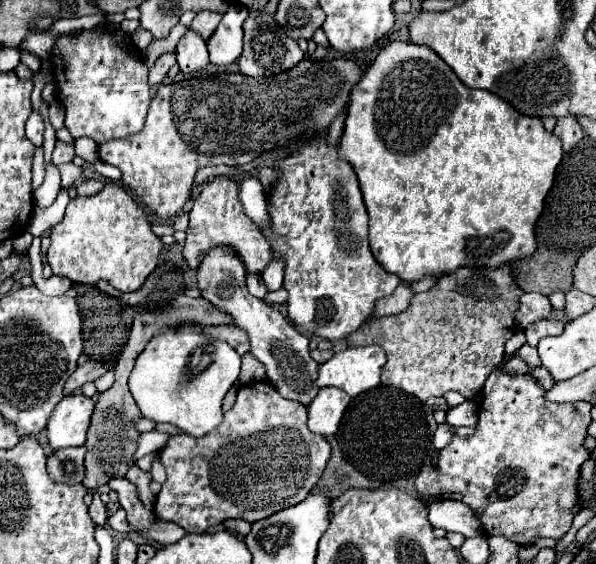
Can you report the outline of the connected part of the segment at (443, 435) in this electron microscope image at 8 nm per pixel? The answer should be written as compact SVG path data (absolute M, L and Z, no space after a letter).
M447 422L437 428L437 432L435 432L435 448L437 448L437 450L445 448L445 446L449 444L449 440L453 438L453 434L449 432L449 428L451 428L451 426L449 426Z

